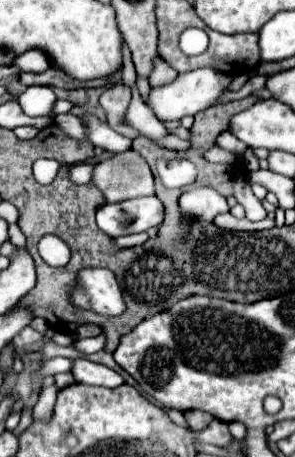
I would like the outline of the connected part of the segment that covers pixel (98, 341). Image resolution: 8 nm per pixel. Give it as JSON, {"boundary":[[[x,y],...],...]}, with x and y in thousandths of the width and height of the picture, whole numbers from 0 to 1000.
{"boundary":[[[349,731],[342,735],[329,735],[329,740],[288,740],[288,744],[254,744],[241,757],[254,761],[254,766],[275,766],[281,775],[315,775],[315,770],[329,770],[329,766],[342,766],[349,761]]]}

